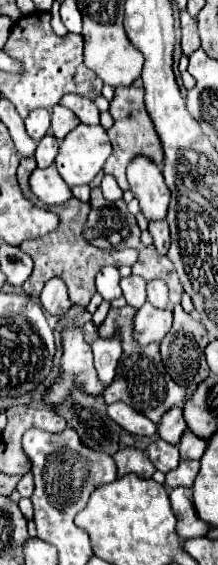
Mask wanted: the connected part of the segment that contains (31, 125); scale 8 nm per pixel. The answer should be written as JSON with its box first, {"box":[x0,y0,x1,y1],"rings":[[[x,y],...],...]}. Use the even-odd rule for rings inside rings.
{"box":[25,108,51,142],"rings":[[[45,108],[33,110],[33,112],[25,118],[27,134],[29,134],[35,142],[39,142],[39,140],[49,132],[49,126],[51,126],[51,112],[45,110]]]}

